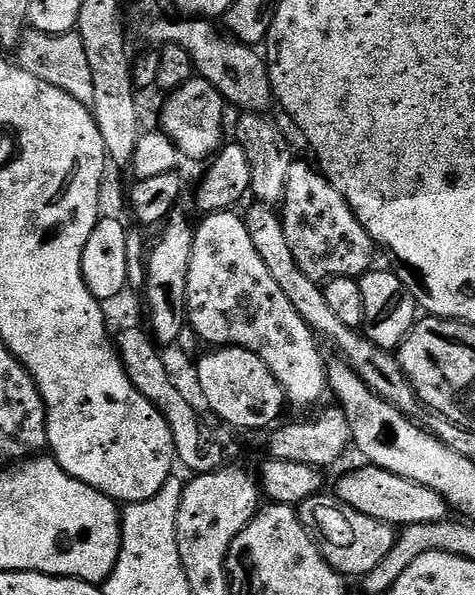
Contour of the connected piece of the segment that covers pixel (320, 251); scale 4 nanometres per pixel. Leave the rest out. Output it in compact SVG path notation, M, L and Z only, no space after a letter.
M296 160L288 168L286 196L280 203L284 224L284 237L296 264L312 281L325 284L331 278L361 278L375 265L376 243L370 233L356 220L346 197L326 180L321 169L302 160Z

